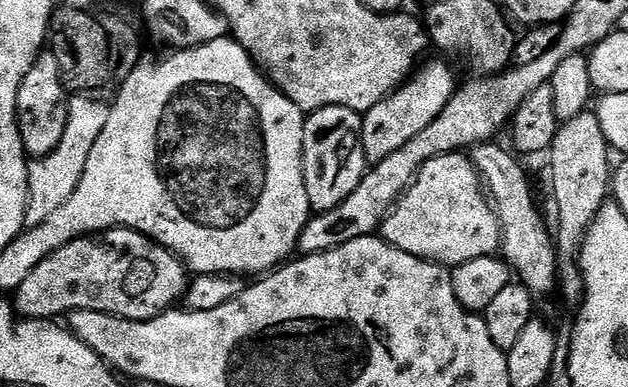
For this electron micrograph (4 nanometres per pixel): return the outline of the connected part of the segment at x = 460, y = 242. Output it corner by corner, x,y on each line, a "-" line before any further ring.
456,151
423,164
415,182
383,218
381,236
409,255
434,261
436,265
454,267
473,259
496,256
501,249
503,232
495,206
481,188
475,164
470,156

